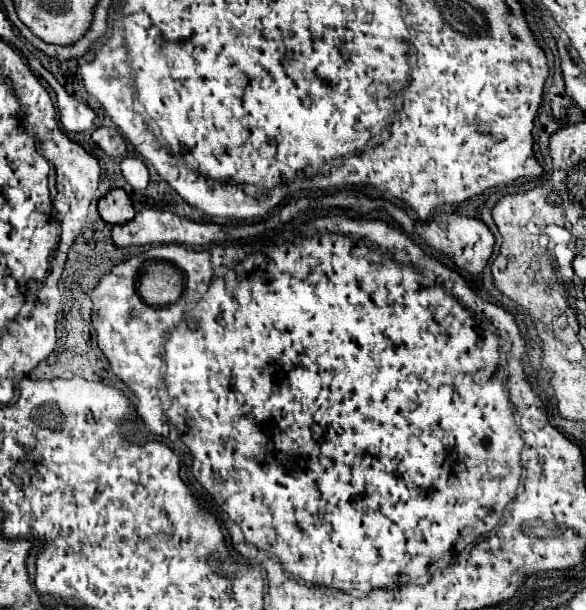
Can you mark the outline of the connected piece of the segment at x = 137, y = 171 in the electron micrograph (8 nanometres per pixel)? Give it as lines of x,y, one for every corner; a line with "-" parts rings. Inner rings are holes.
126,157
122,161
122,175
132,185
134,191
142,191
148,185
148,169
140,159

